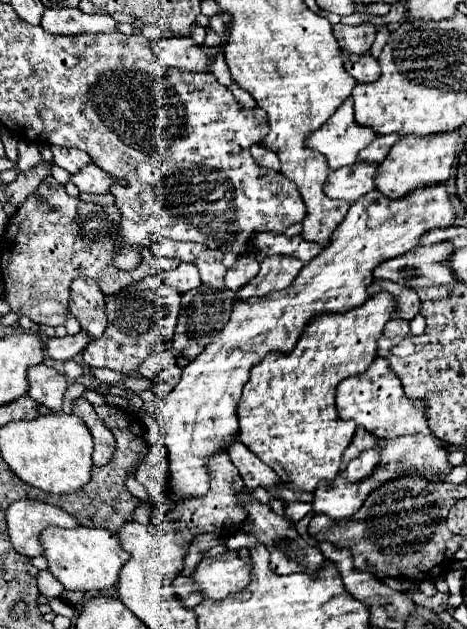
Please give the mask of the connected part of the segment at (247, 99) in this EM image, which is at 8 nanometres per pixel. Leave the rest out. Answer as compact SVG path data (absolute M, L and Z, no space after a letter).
M233 84L233 88L231 88L231 92L233 92L233 96L235 96L235 100L239 102L239 106L243 106L243 108L255 108L257 104L255 104L255 100L253 100L253 96L247 92L247 90L243 90L243 88L239 88L237 84Z

